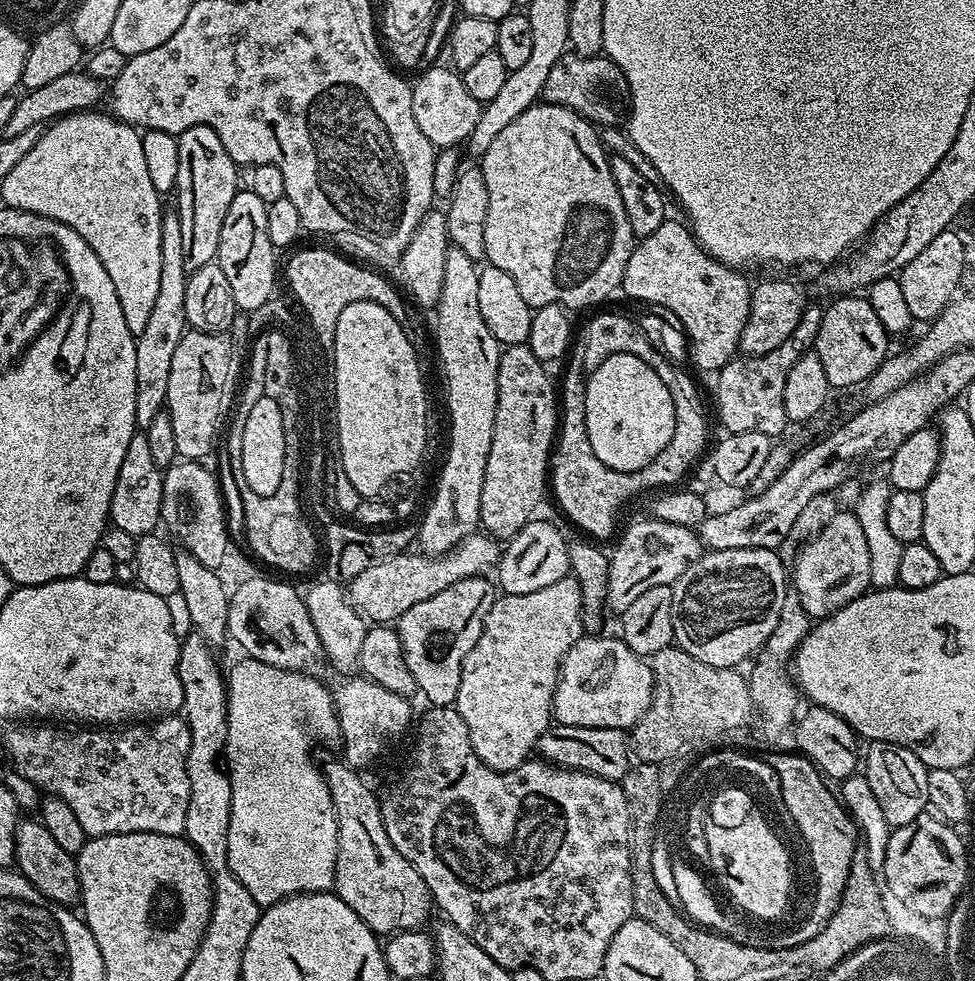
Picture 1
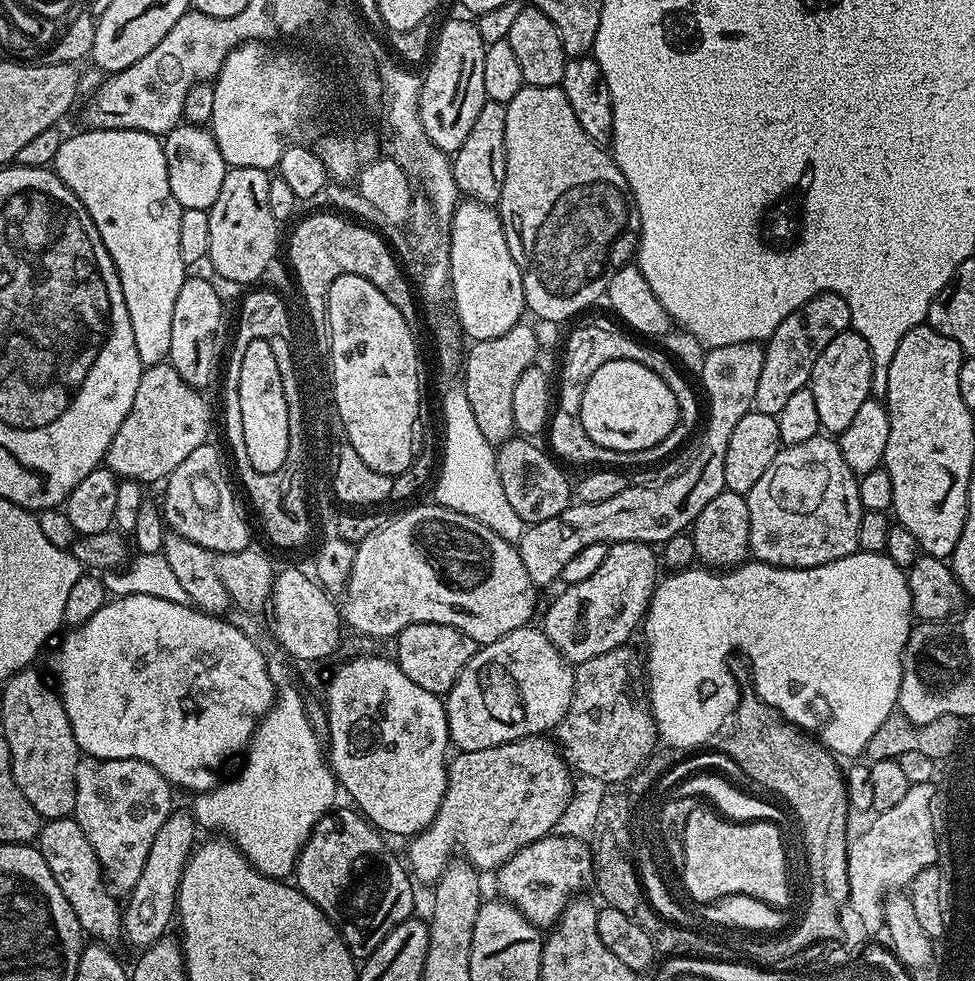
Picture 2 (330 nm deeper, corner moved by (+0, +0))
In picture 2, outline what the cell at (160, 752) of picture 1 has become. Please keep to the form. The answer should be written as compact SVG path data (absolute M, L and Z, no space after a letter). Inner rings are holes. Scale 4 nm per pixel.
M81 759L76 775L74 819L82 826L94 850L96 861L100 864L103 879L113 893L127 894L131 892L134 882L138 882L138 874L142 874L142 866L146 863L146 854L150 854L150 846L154 843L154 834L162 830L162 822L166 822L166 818L174 810L172 792L174 793L173 785L146 762Z

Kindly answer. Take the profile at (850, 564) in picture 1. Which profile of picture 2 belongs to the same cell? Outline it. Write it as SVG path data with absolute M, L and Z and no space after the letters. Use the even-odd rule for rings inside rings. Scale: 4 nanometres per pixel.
M821 434L810 438L810 442L781 447L766 474L762 474L762 478L758 478L746 494L750 514L748 550L751 559L779 568L813 568L854 554L858 550L858 526L865 512L858 498L859 485L856 473L846 466L840 445L831 435Z

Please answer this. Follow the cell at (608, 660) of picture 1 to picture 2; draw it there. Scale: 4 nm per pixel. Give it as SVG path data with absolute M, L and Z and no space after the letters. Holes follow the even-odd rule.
M525 626L477 647L475 654L460 671L454 686L445 695L449 741L459 751L486 750L490 746L509 744L525 736L548 734L566 714L576 681L573 669L560 652L553 647L548 636L539 627Z

